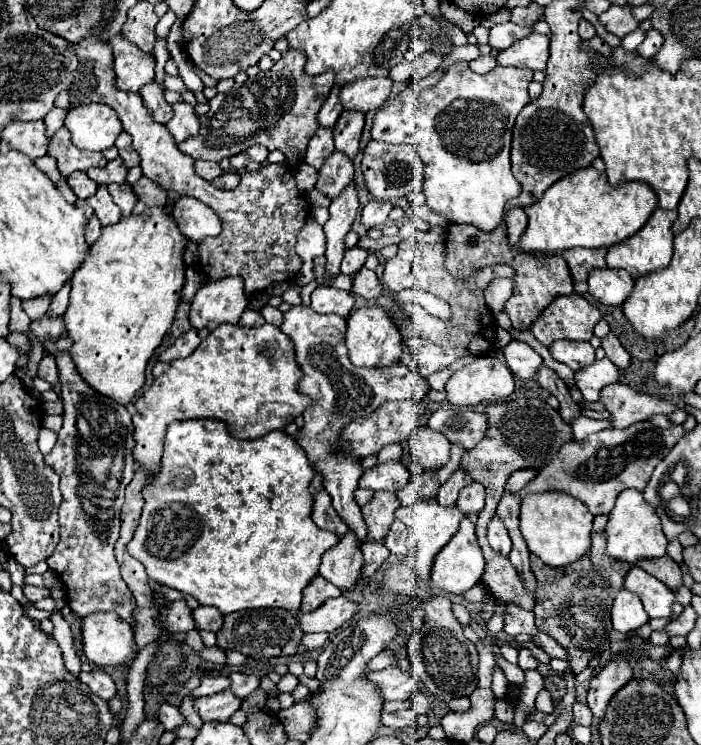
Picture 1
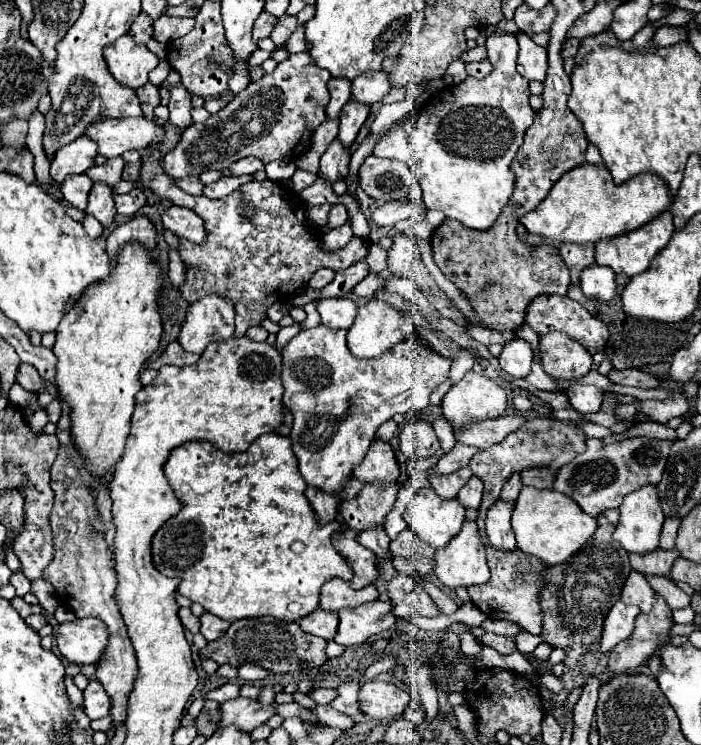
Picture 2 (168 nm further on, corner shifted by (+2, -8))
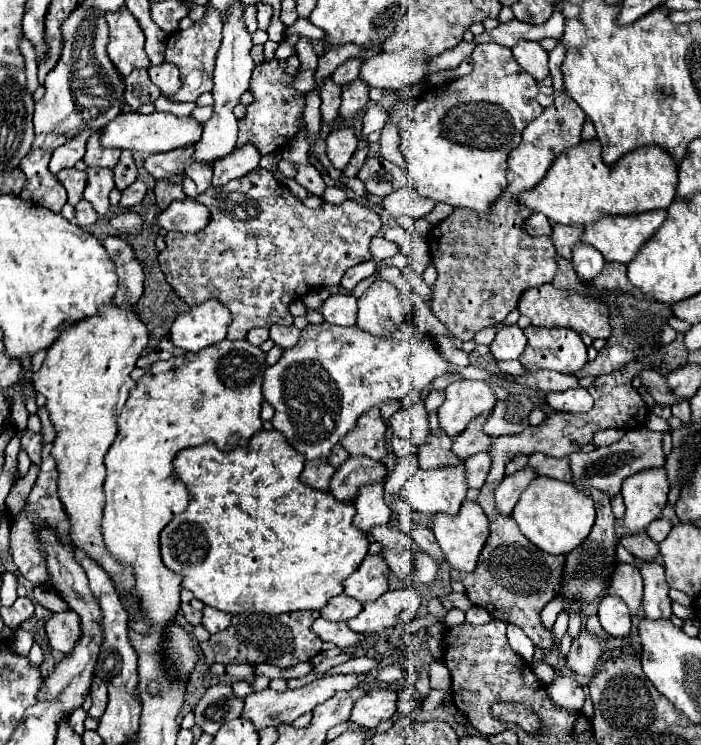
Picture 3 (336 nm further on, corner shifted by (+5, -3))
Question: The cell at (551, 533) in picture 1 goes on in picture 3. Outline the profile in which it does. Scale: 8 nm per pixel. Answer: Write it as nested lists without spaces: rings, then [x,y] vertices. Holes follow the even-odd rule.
[[[537,477],[521,493],[511,517],[519,525],[519,531],[541,551],[549,555],[563,555],[575,549],[589,535],[595,521],[595,507],[591,497],[577,491],[571,483]]]

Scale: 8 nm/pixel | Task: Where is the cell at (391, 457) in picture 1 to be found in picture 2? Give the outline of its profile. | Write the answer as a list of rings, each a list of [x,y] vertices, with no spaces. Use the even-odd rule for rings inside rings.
[[[391,419],[379,427],[376,436],[386,442],[390,442],[392,437],[398,433],[398,430],[399,425]]]

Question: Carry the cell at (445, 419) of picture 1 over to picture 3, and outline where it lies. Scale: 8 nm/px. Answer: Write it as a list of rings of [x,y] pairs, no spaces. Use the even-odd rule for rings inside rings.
[[[509,395],[505,401],[497,401],[493,415],[487,417],[483,423],[483,431],[489,437],[497,435],[515,435],[529,427],[529,411],[533,403],[525,395]]]

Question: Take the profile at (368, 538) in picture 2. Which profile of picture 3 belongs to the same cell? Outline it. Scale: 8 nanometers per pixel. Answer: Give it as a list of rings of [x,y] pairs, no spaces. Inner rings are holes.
[[[367,485],[359,489],[359,495],[355,499],[357,513],[353,517],[353,525],[363,531],[365,535],[371,535],[371,527],[385,525],[391,517],[389,507],[383,501],[383,485]]]

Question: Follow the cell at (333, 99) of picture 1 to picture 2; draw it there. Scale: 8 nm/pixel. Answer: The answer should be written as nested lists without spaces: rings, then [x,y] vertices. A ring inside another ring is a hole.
[[[332,78],[328,82],[328,92],[330,92],[330,102],[326,106],[326,114],[330,118],[336,118],[342,110],[342,106],[350,100],[350,90],[352,90],[352,82],[346,78]]]

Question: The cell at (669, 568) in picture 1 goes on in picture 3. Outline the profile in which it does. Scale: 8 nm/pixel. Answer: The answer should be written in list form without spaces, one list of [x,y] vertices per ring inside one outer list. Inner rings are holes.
[[[647,533],[621,537],[619,543],[621,543],[629,553],[633,553],[635,557],[639,557],[643,563],[653,563],[653,561],[659,559],[659,543],[655,543]]]

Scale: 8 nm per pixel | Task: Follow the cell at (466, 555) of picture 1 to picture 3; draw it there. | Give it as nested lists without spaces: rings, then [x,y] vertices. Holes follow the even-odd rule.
[[[463,501],[461,509],[455,517],[437,515],[431,529],[437,537],[437,543],[439,543],[441,551],[443,551],[443,561],[447,561],[451,569],[457,569],[457,571],[463,571],[463,573],[475,571],[479,553],[481,553],[481,549],[483,549],[483,545],[489,537],[489,521],[487,521],[483,509],[477,503]]]

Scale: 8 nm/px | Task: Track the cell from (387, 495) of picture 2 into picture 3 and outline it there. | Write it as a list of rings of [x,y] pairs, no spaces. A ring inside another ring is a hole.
[[[349,457],[331,479],[331,493],[337,501],[355,501],[361,485],[383,483],[387,479],[385,465],[369,457]]]

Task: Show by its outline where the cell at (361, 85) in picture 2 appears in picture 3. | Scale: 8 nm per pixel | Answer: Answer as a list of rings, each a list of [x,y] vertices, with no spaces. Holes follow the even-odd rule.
[[[381,51],[377,57],[363,61],[359,69],[359,79],[369,87],[379,89],[399,89],[403,85],[415,85],[423,79],[429,57],[423,57],[415,51],[401,53],[385,53]]]

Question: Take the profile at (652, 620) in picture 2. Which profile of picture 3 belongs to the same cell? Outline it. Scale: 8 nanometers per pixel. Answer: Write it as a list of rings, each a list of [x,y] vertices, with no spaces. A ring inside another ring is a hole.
[[[641,563],[639,571],[645,583],[643,595],[643,617],[647,619],[671,619],[671,599],[669,599],[669,585],[665,581],[665,569],[659,563]]]

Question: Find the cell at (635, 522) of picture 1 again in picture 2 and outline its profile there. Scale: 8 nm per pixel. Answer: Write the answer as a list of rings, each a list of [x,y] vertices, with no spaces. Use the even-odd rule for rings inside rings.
[[[642,486],[624,498],[614,540],[618,540],[626,552],[652,552],[658,548],[664,518],[656,486]]]

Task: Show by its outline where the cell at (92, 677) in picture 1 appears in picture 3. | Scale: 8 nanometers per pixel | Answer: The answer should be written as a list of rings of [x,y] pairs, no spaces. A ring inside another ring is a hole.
[[[95,677],[91,683],[91,699],[93,699],[93,705],[89,709],[89,717],[99,719],[107,705],[107,685],[99,677]]]

